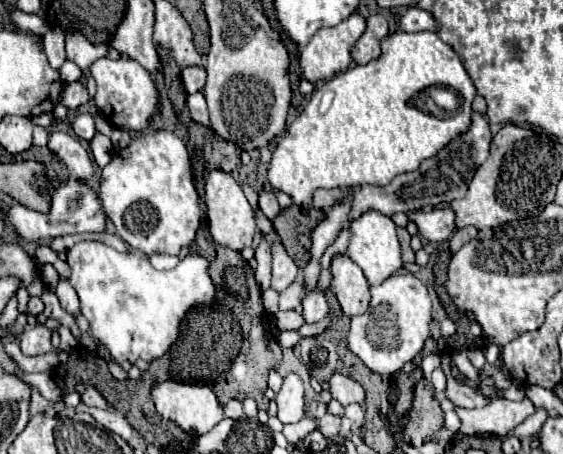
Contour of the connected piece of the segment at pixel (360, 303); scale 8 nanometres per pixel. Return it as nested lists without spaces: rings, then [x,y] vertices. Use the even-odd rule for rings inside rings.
[[[336,254],[332,258],[332,288],[346,316],[366,312],[370,304],[370,288],[360,266],[350,260],[348,254]]]

